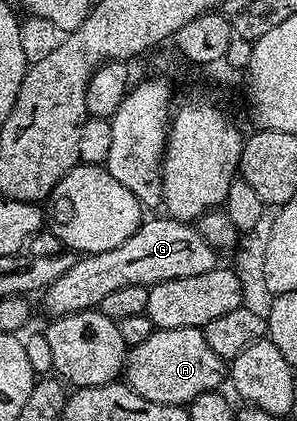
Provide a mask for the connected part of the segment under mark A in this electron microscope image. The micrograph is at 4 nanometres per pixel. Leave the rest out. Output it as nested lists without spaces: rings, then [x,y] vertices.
[[[202,328],[156,329],[149,339],[130,346],[125,362],[125,381],[137,395],[153,403],[190,405],[197,395],[214,393],[224,384],[229,369],[209,347]]]

